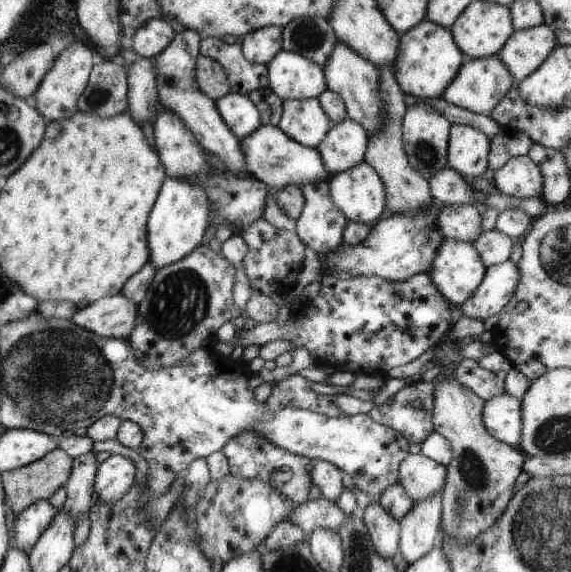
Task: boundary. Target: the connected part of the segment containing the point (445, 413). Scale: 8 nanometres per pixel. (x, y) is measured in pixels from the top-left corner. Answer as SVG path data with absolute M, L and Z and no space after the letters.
M449 331L437 341L431 363L439 366L440 373L433 387L431 420L433 431L450 444L451 458L441 487L441 514L438 531L453 536L464 546L488 529L502 515L512 495L512 485L521 472L526 456L518 447L499 442L486 433L482 423L483 401L472 391L460 385L455 378L455 367L461 362L460 345L449 338Z

